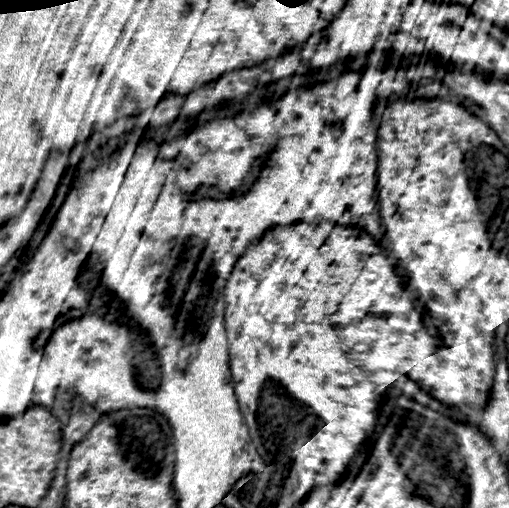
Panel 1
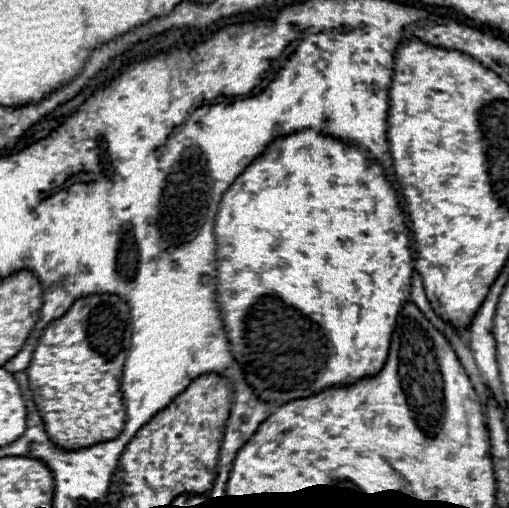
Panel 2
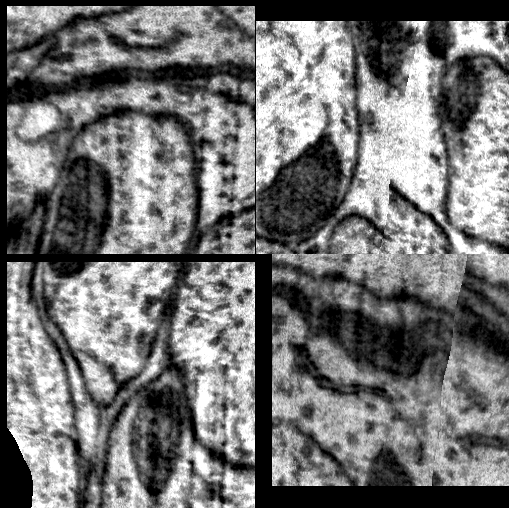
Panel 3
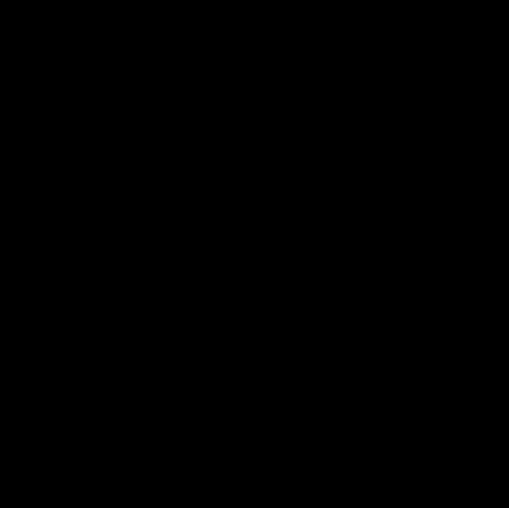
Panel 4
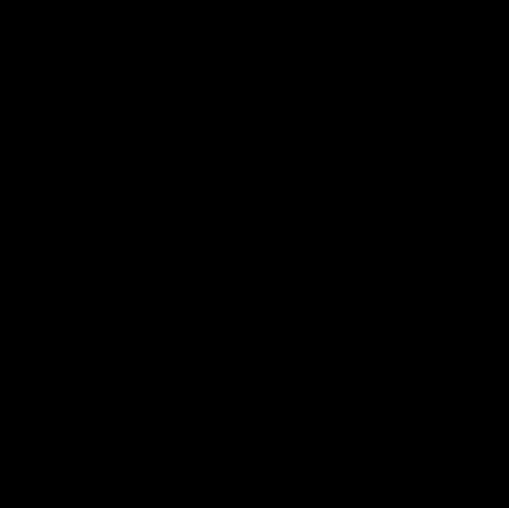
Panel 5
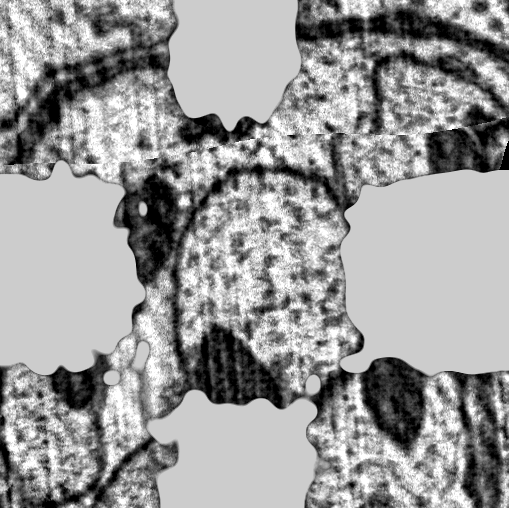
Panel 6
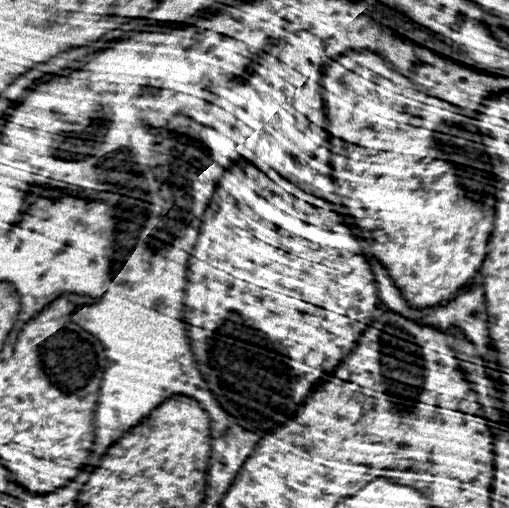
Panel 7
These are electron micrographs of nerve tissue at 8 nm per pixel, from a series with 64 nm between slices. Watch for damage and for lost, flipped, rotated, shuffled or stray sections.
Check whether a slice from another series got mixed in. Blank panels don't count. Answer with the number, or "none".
none

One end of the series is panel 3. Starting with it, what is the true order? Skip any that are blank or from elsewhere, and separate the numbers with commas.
3, 2, 1, 6, 7

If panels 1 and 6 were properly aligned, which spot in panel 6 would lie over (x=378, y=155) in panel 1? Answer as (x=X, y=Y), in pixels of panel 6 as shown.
(x=382, y=116)

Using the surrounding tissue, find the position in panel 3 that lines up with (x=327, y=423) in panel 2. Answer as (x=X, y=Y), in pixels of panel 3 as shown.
(x=247, y=494)

